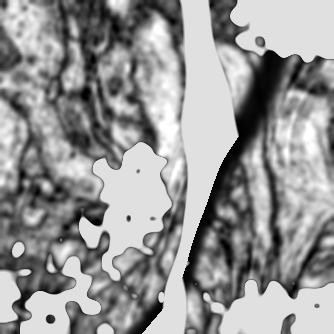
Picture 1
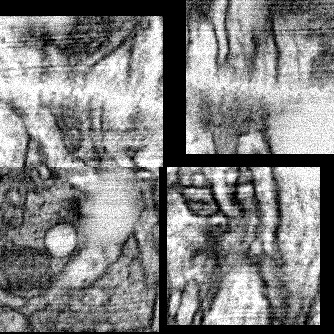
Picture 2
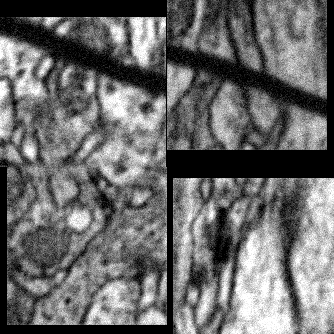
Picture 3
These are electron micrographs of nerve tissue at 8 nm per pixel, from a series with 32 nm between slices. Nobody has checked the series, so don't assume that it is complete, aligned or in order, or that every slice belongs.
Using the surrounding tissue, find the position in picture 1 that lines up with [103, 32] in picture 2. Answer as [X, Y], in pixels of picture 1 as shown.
[102, 23]

